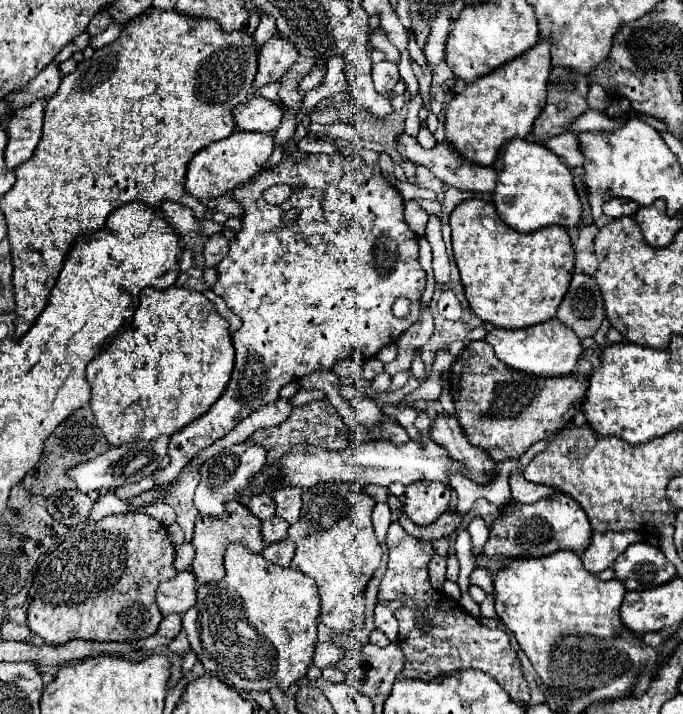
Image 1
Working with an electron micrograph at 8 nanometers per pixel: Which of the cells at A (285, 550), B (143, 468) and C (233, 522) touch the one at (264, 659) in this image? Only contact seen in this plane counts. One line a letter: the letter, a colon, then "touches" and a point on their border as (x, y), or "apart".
A: touches (273, 562)
B: apart
C: touches (223, 560)

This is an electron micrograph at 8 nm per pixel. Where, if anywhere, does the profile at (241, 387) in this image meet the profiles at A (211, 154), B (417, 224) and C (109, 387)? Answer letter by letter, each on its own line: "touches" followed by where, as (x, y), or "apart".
A: touches (247, 181)
B: touches (407, 222)
C: touches (223, 391)

